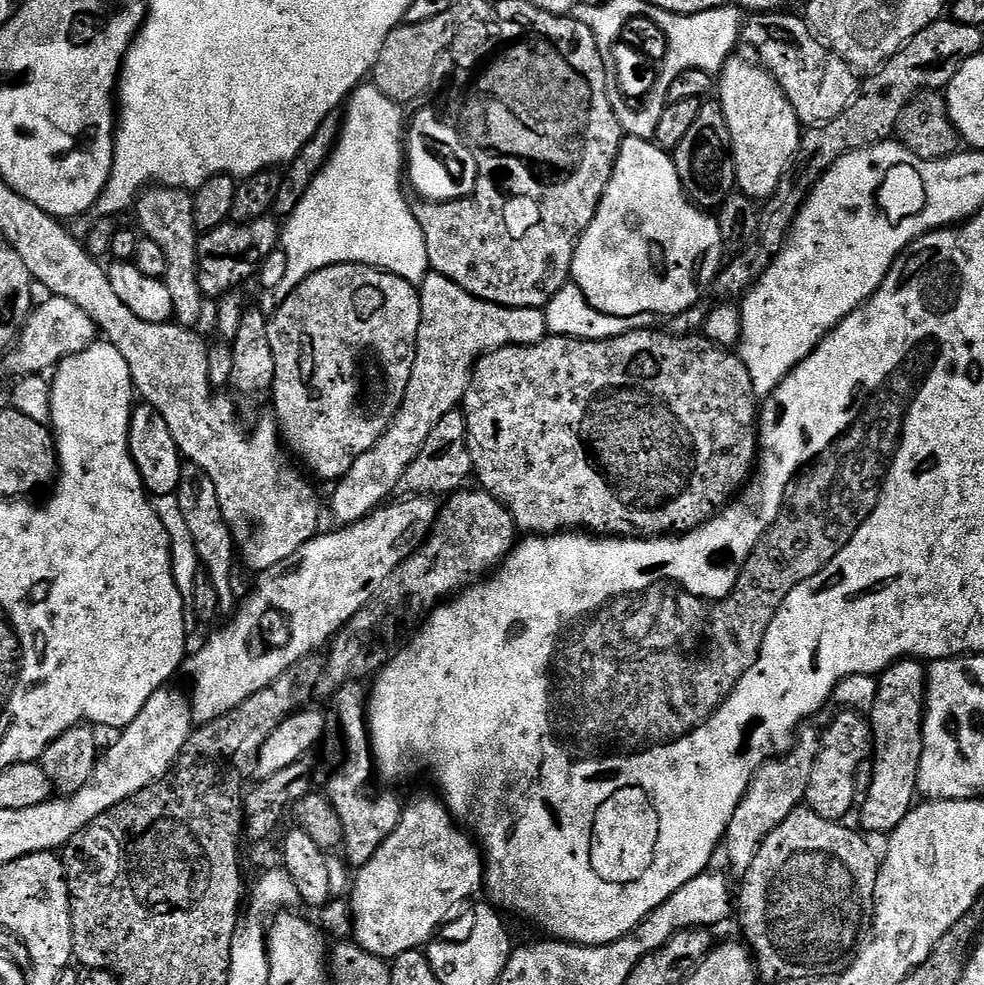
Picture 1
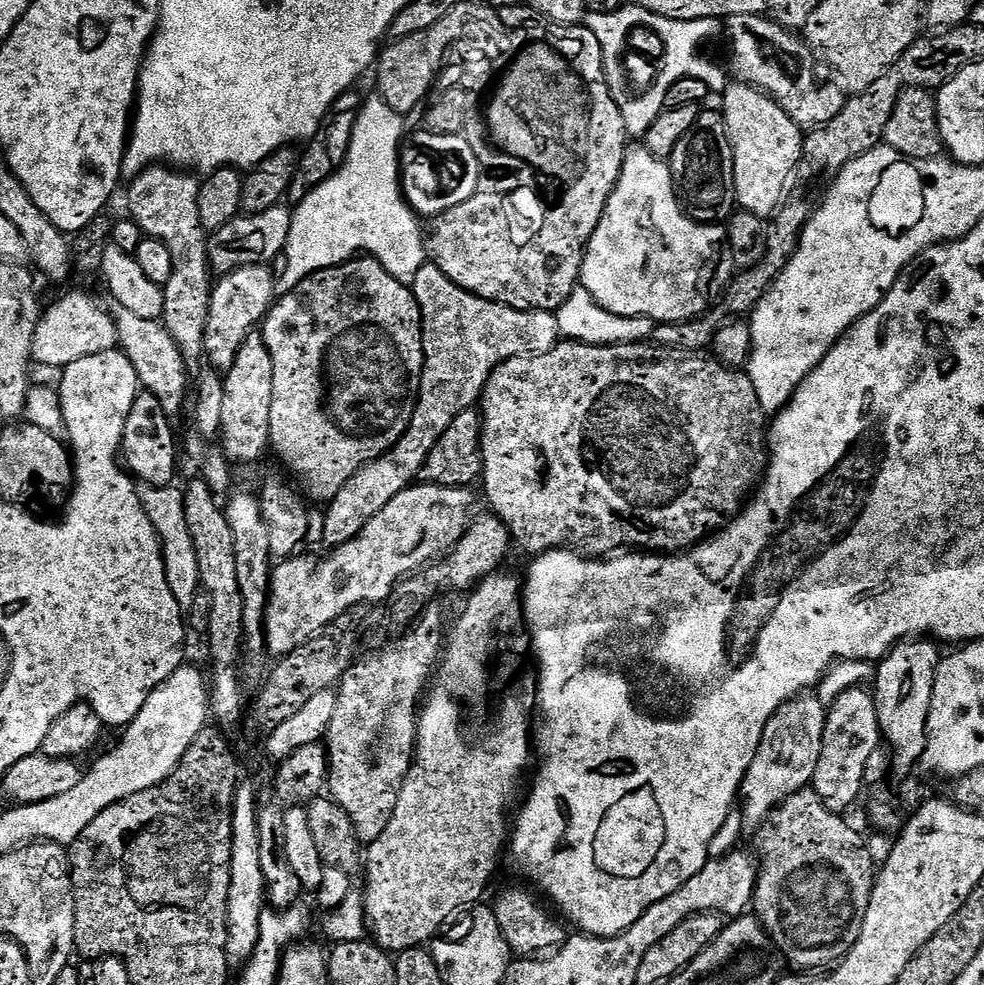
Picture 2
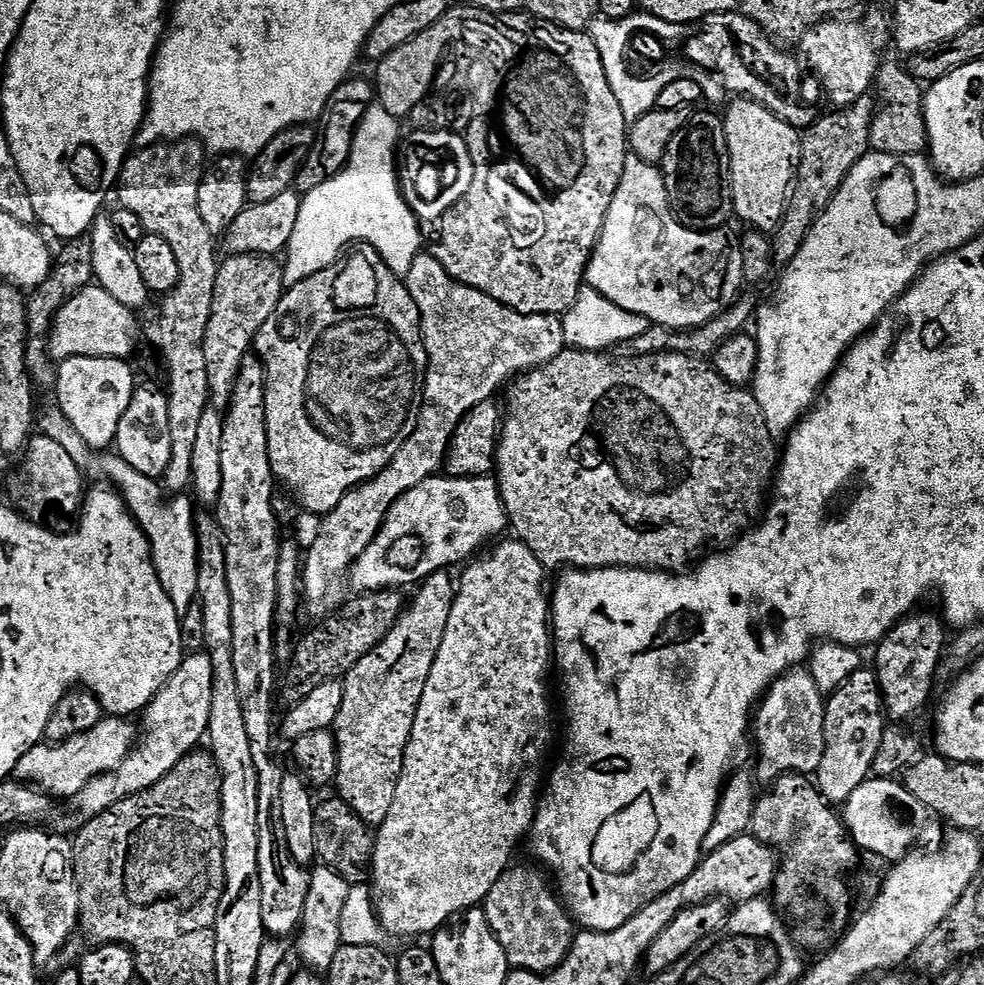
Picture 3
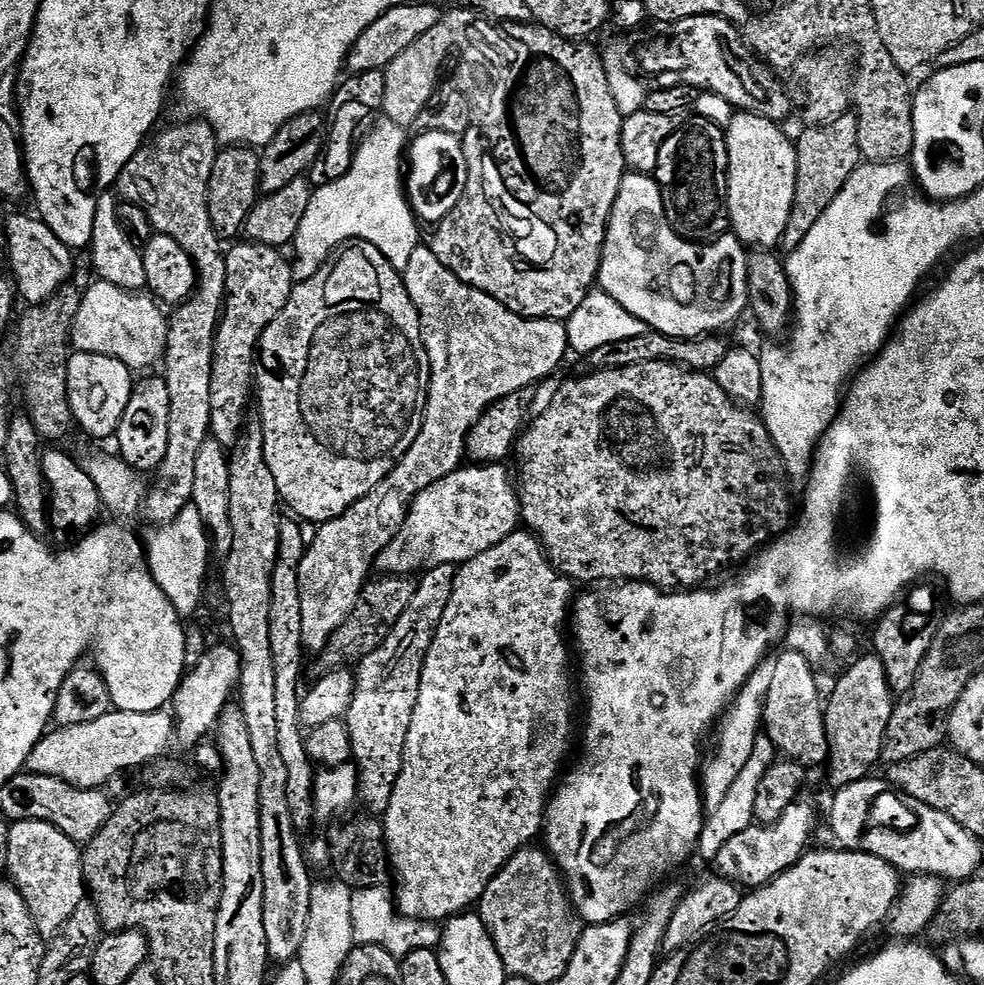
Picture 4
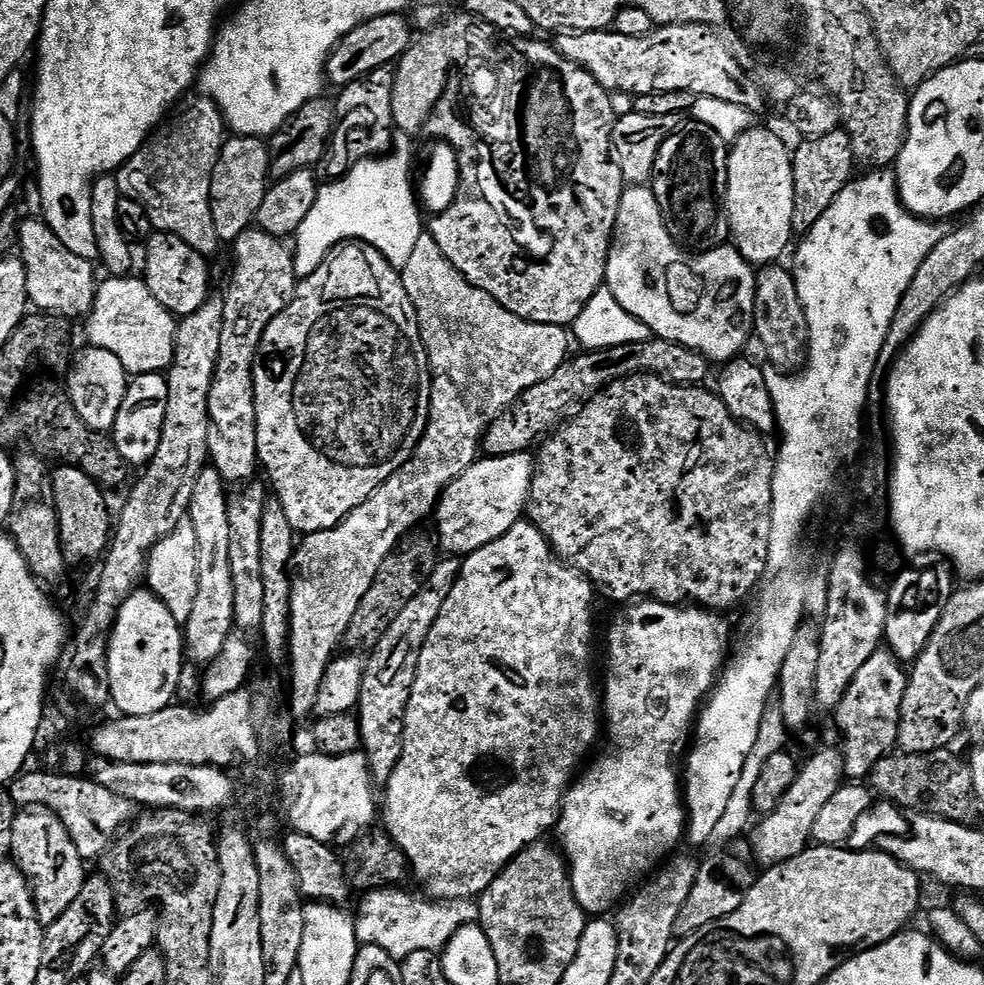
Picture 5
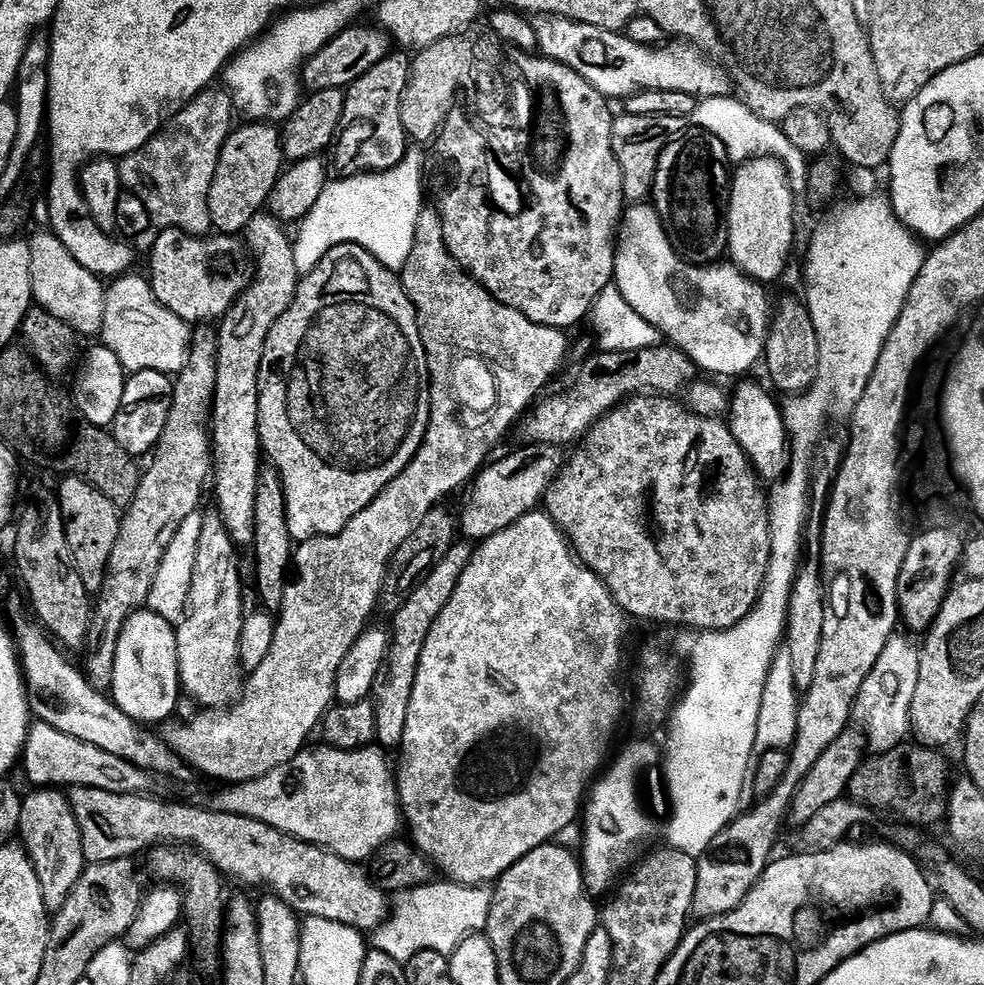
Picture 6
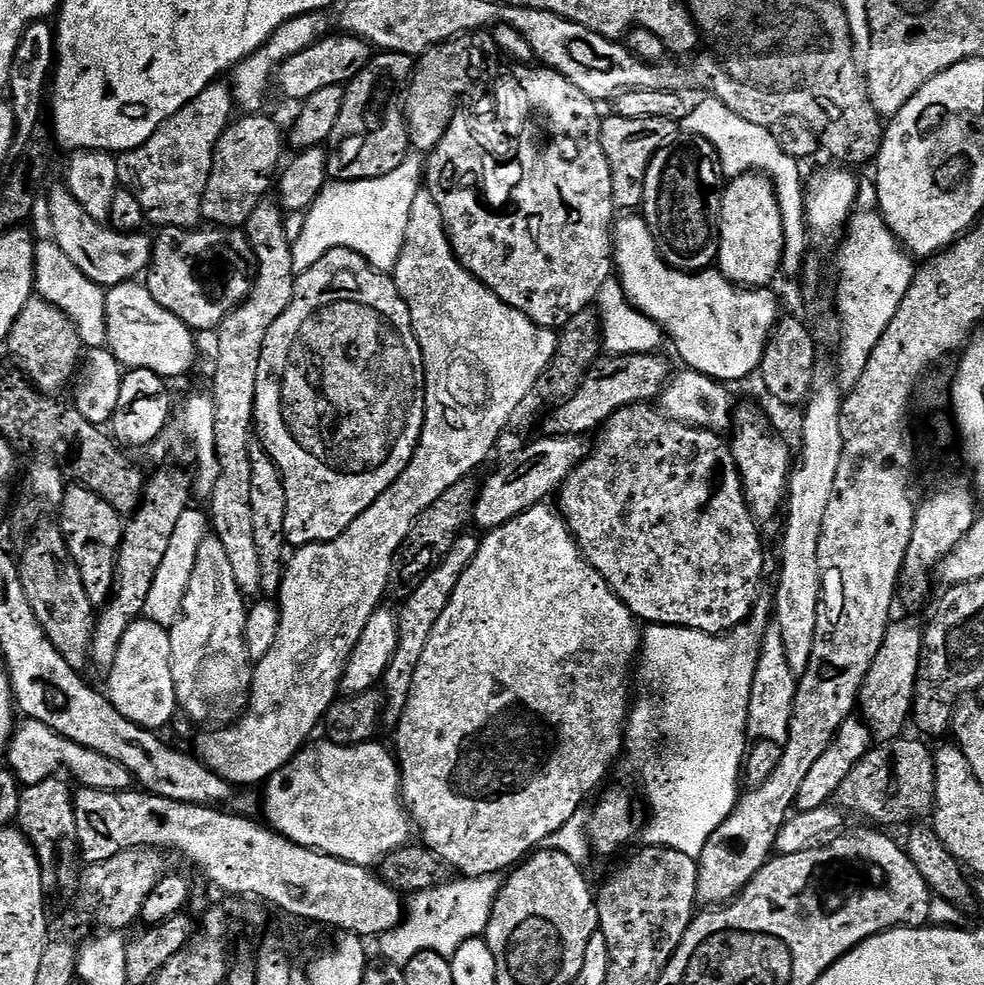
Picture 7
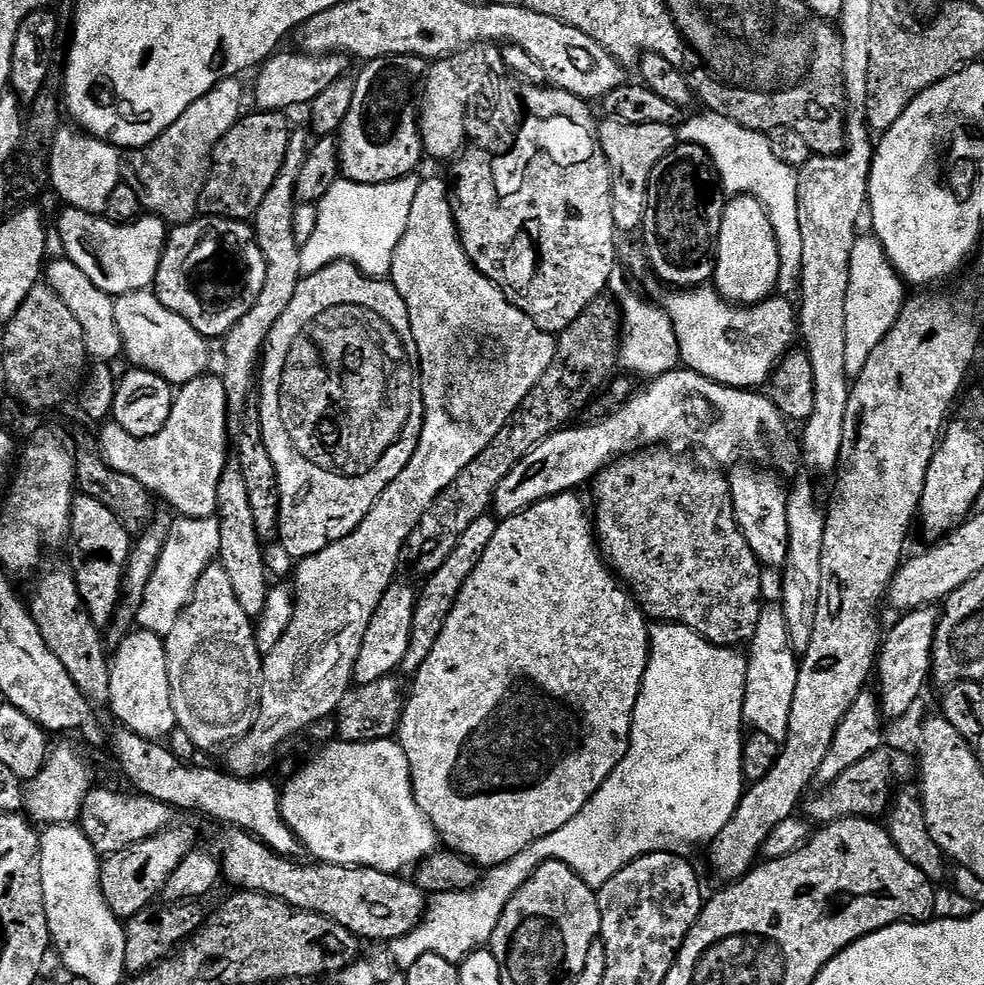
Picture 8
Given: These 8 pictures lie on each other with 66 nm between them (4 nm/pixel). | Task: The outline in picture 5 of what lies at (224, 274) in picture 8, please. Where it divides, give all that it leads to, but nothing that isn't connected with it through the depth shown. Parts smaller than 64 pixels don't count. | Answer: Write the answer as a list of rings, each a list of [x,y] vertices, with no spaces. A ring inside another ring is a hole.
[[[153,231],[146,241],[146,247],[148,253],[144,256],[142,279],[150,294],[154,294],[154,298],[162,302],[164,309],[177,318],[194,314],[194,310],[206,303],[213,291],[209,261],[202,254],[198,254],[198,250],[186,246],[182,238],[169,232]]]

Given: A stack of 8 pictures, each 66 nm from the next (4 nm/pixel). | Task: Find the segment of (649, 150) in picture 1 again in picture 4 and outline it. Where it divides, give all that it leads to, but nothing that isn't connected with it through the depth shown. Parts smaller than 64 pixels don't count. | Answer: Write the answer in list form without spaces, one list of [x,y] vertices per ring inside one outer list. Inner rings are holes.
[[[629,171],[625,175],[622,186],[618,190],[618,198],[612,207],[612,213],[608,219],[608,236],[604,239],[604,257],[600,259],[600,274],[598,277],[598,284],[610,298],[624,307],[634,315],[635,318],[640,319],[647,324],[647,327],[653,332],[661,332],[667,336],[674,338],[682,338],[683,340],[697,340],[700,336],[710,336],[713,334],[723,333],[724,328],[728,328],[731,324],[736,324],[740,320],[740,315],[743,312],[749,311],[748,306],[748,252],[745,245],[740,243],[740,239],[734,234],[725,234],[716,237],[711,242],[693,242],[685,240],[670,226],[670,222],[666,218],[666,210],[664,209],[664,199],[660,193],[660,188],[656,184],[655,179],[651,175]]]

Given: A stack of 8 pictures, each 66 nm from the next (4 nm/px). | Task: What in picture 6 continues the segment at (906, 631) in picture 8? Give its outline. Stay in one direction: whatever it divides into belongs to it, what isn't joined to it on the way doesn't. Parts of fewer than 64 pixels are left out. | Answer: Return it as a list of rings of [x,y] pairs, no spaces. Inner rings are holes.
[[[894,634],[882,646],[882,654],[874,662],[874,670],[866,674],[852,707],[851,723],[862,733],[867,751],[872,754],[894,750],[910,736],[910,702],[914,702],[914,690],[918,687],[920,648],[912,645],[907,635],[900,635]]]

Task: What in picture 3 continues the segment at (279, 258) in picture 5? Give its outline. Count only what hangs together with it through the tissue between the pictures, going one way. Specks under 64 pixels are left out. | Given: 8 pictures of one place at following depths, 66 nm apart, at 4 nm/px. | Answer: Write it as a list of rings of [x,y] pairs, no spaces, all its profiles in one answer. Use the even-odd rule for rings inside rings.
[[[228,256],[221,263],[204,343],[211,407],[227,409],[244,360],[253,351],[258,330],[266,326],[266,318],[274,314],[285,291],[284,269],[279,259],[271,256]]]

